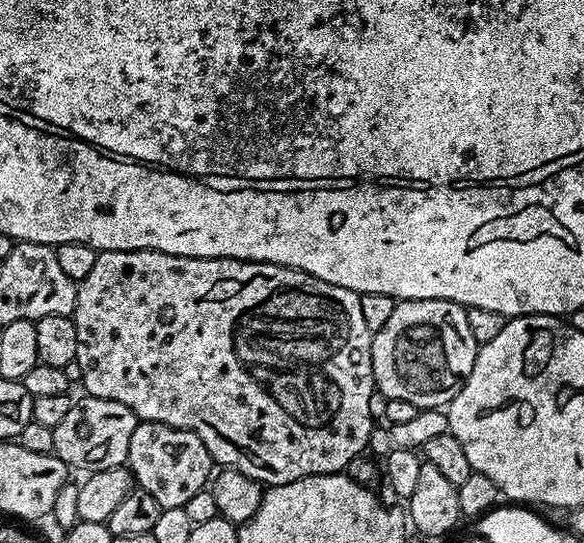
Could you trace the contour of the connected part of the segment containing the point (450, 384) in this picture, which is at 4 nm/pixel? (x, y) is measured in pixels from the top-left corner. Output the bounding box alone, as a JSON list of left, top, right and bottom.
[370,300,479,410]

